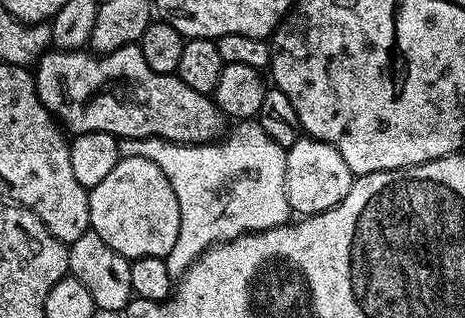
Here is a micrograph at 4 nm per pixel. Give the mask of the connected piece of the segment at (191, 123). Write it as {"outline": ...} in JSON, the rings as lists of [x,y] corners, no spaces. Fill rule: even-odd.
{"outline":[[[141,45],[125,46],[111,54],[97,55],[80,50],[59,50],[51,48],[38,59],[33,71],[34,83],[38,89],[44,108],[54,115],[55,119],[67,131],[74,134],[84,132],[108,132],[115,138],[163,138],[165,142],[185,142],[197,144],[213,142],[224,134],[222,122],[224,115],[218,109],[213,97],[209,94],[192,92],[174,74],[152,72],[148,60],[144,60]]]}

